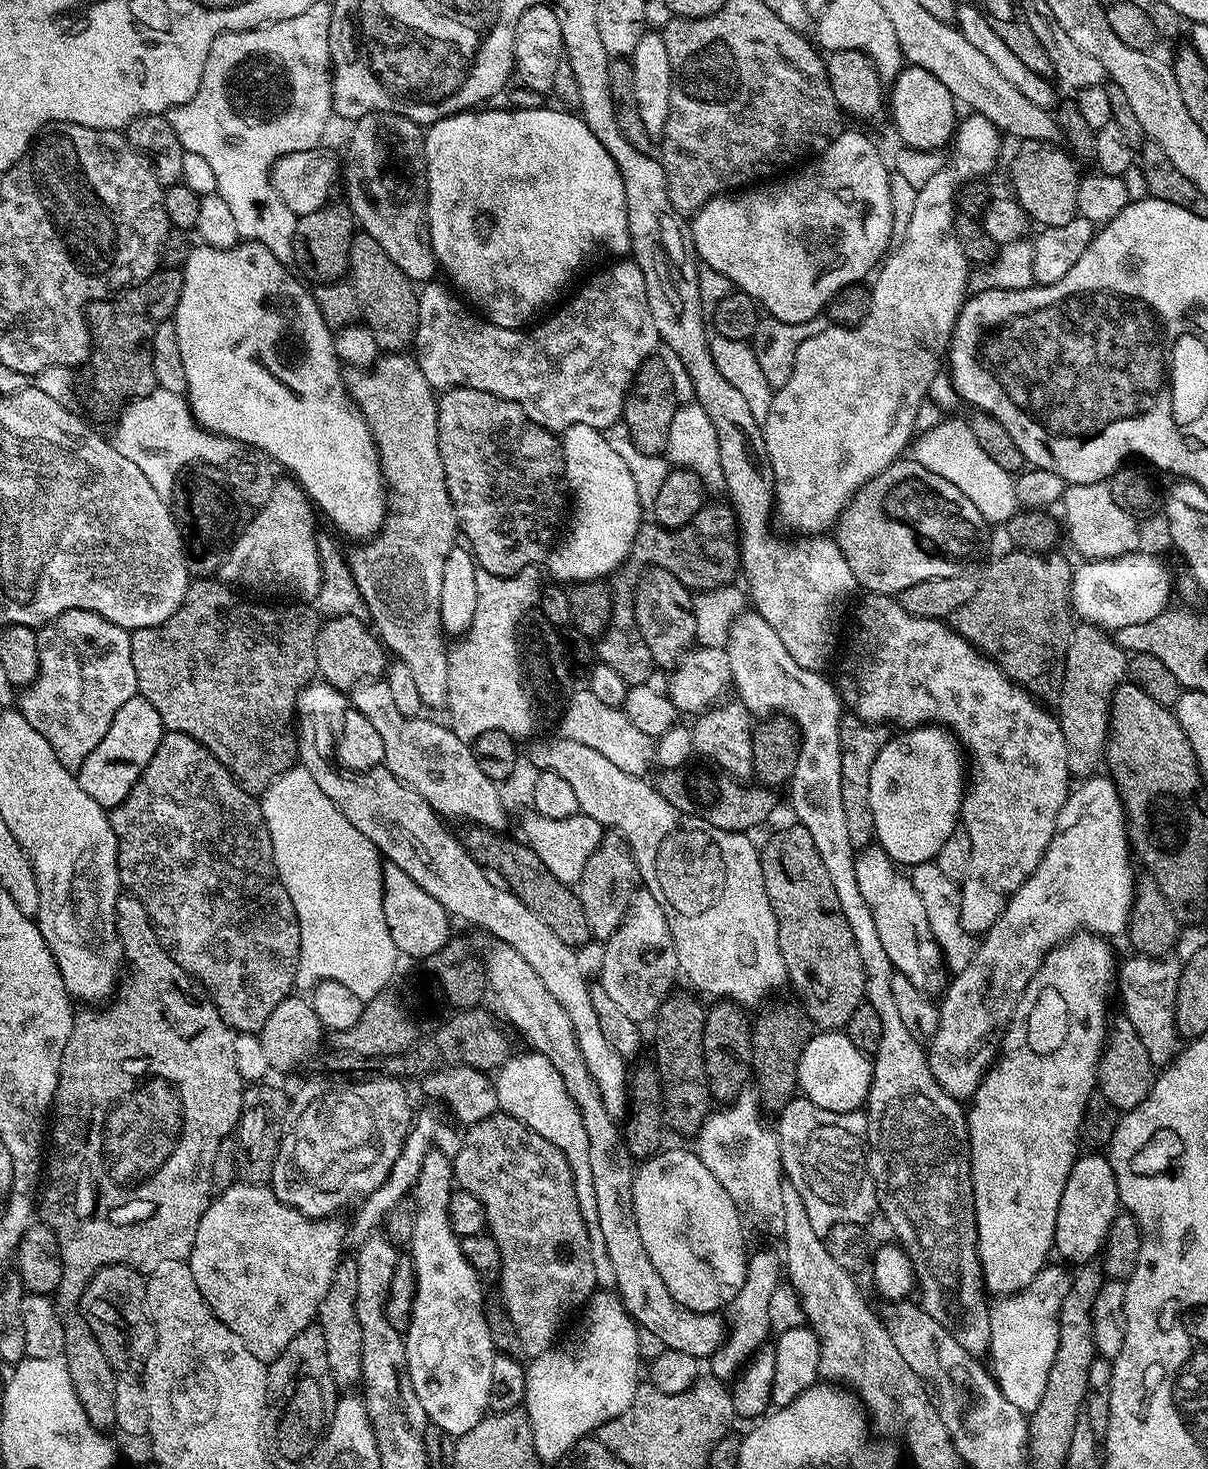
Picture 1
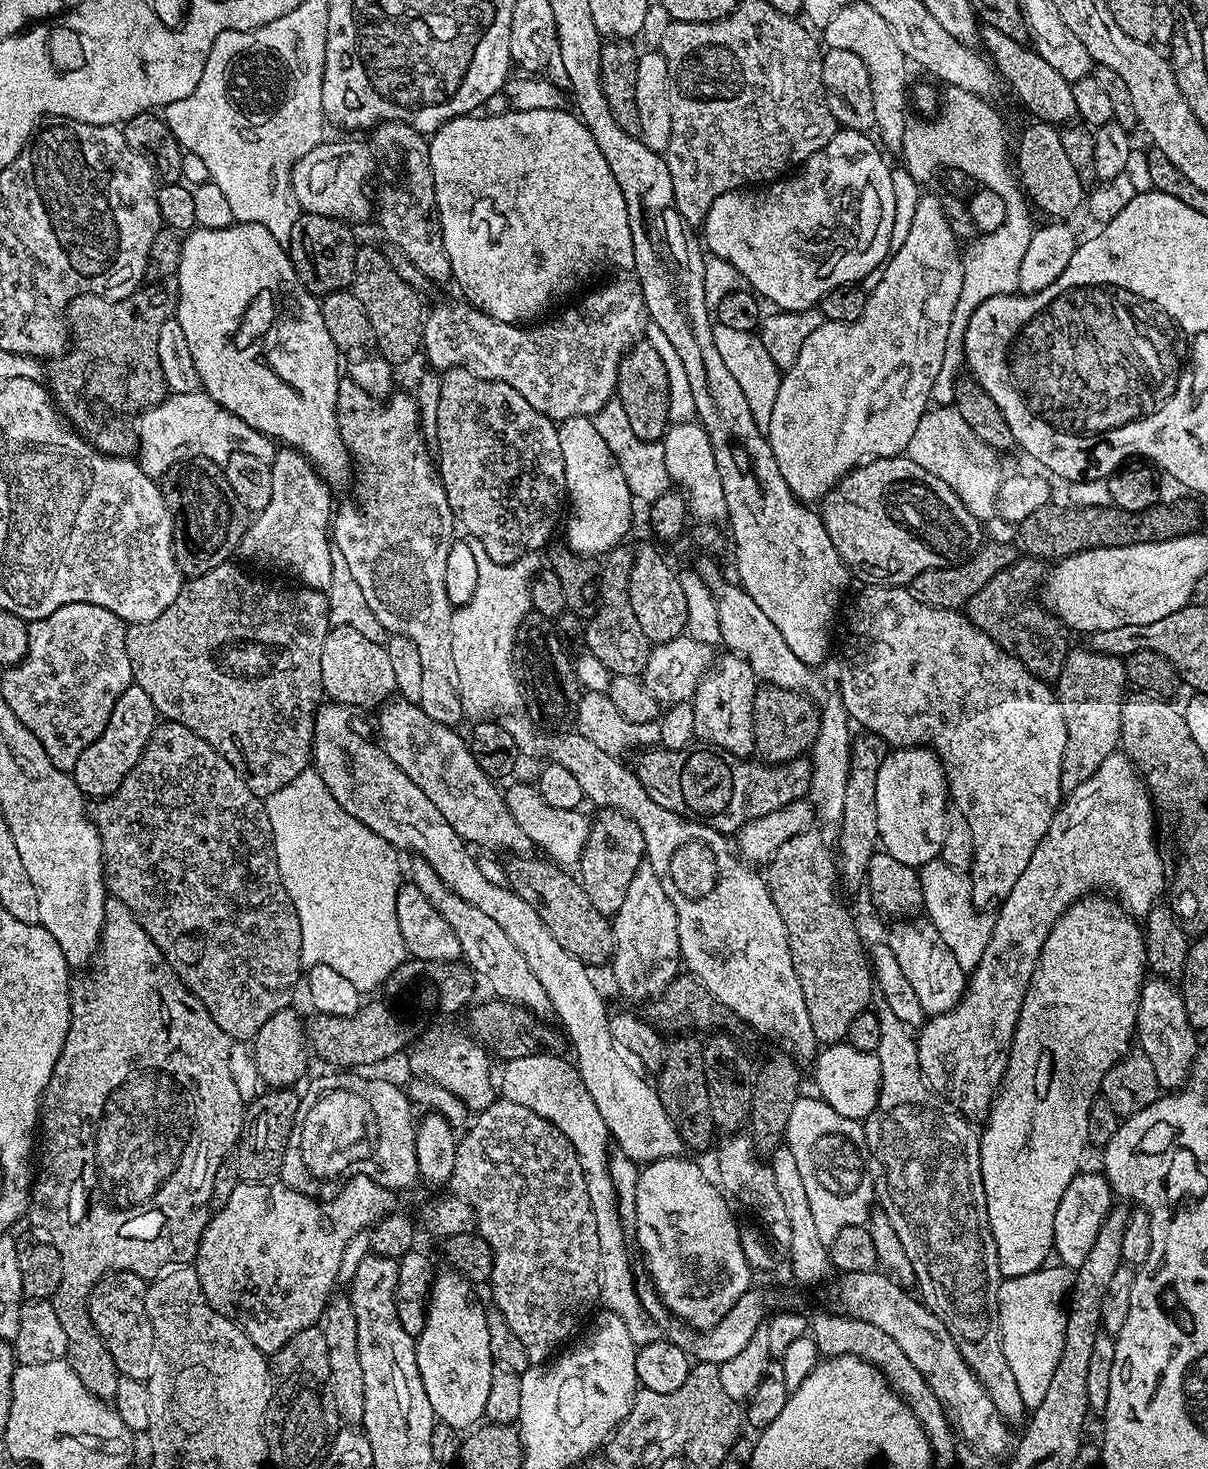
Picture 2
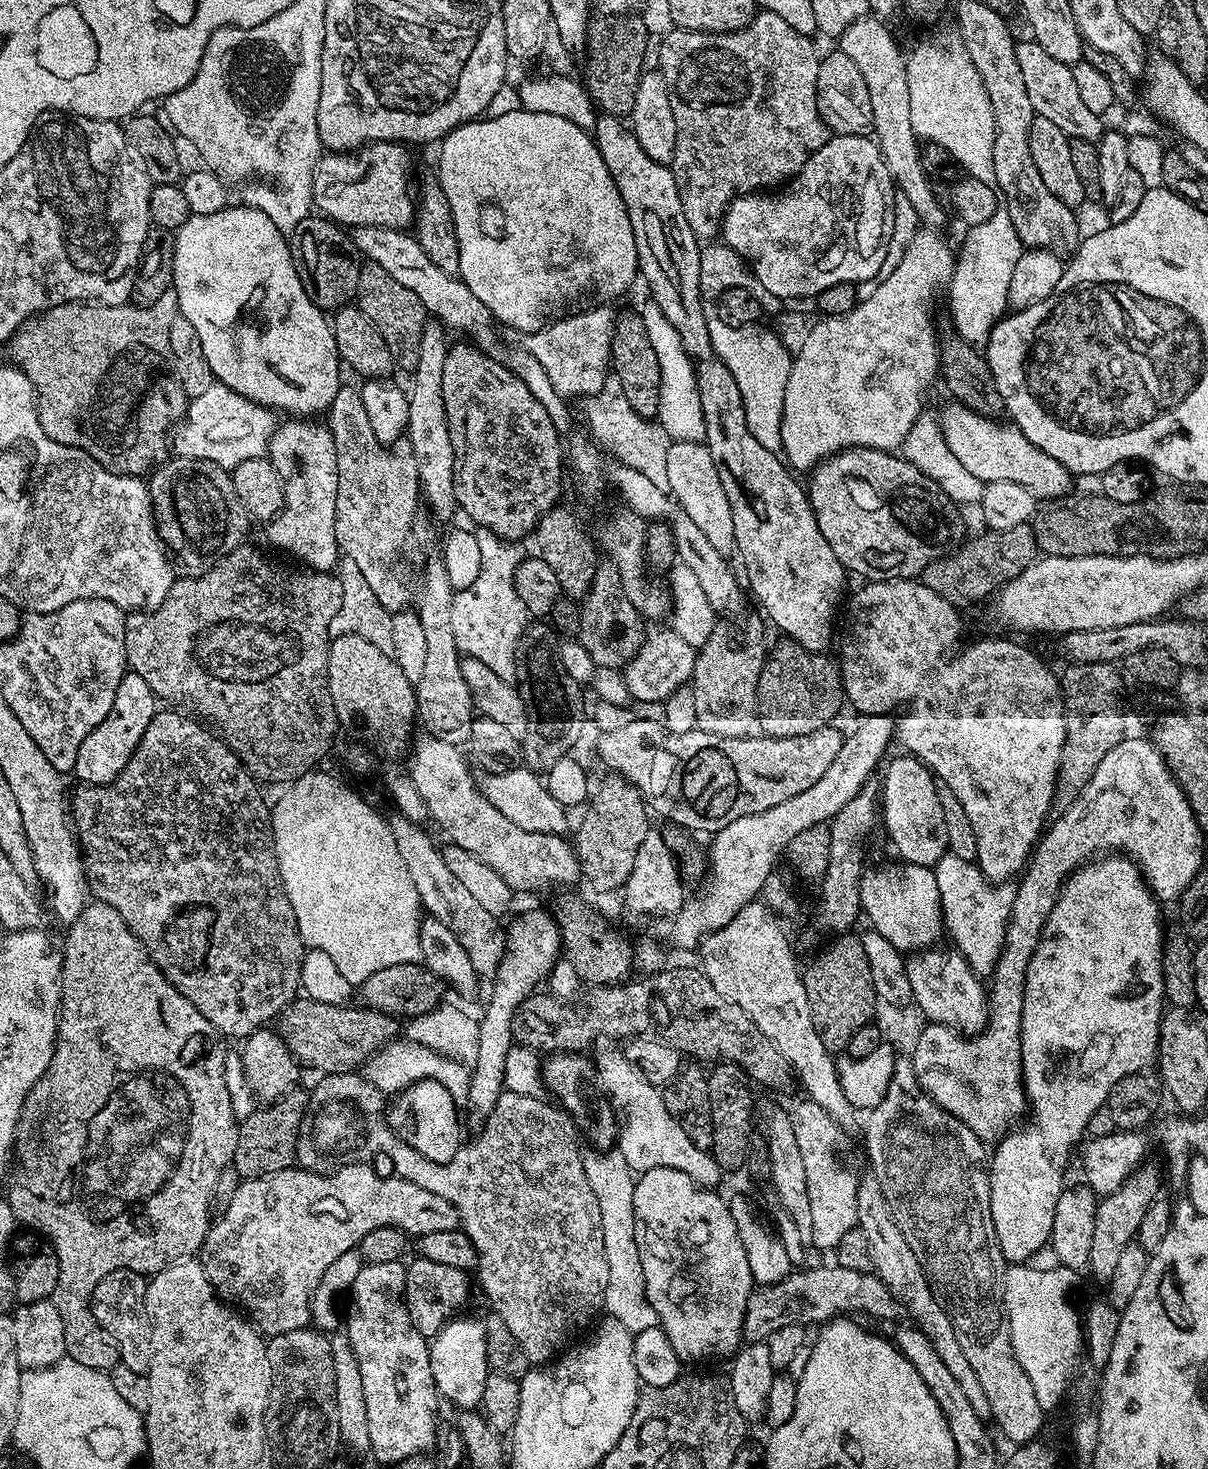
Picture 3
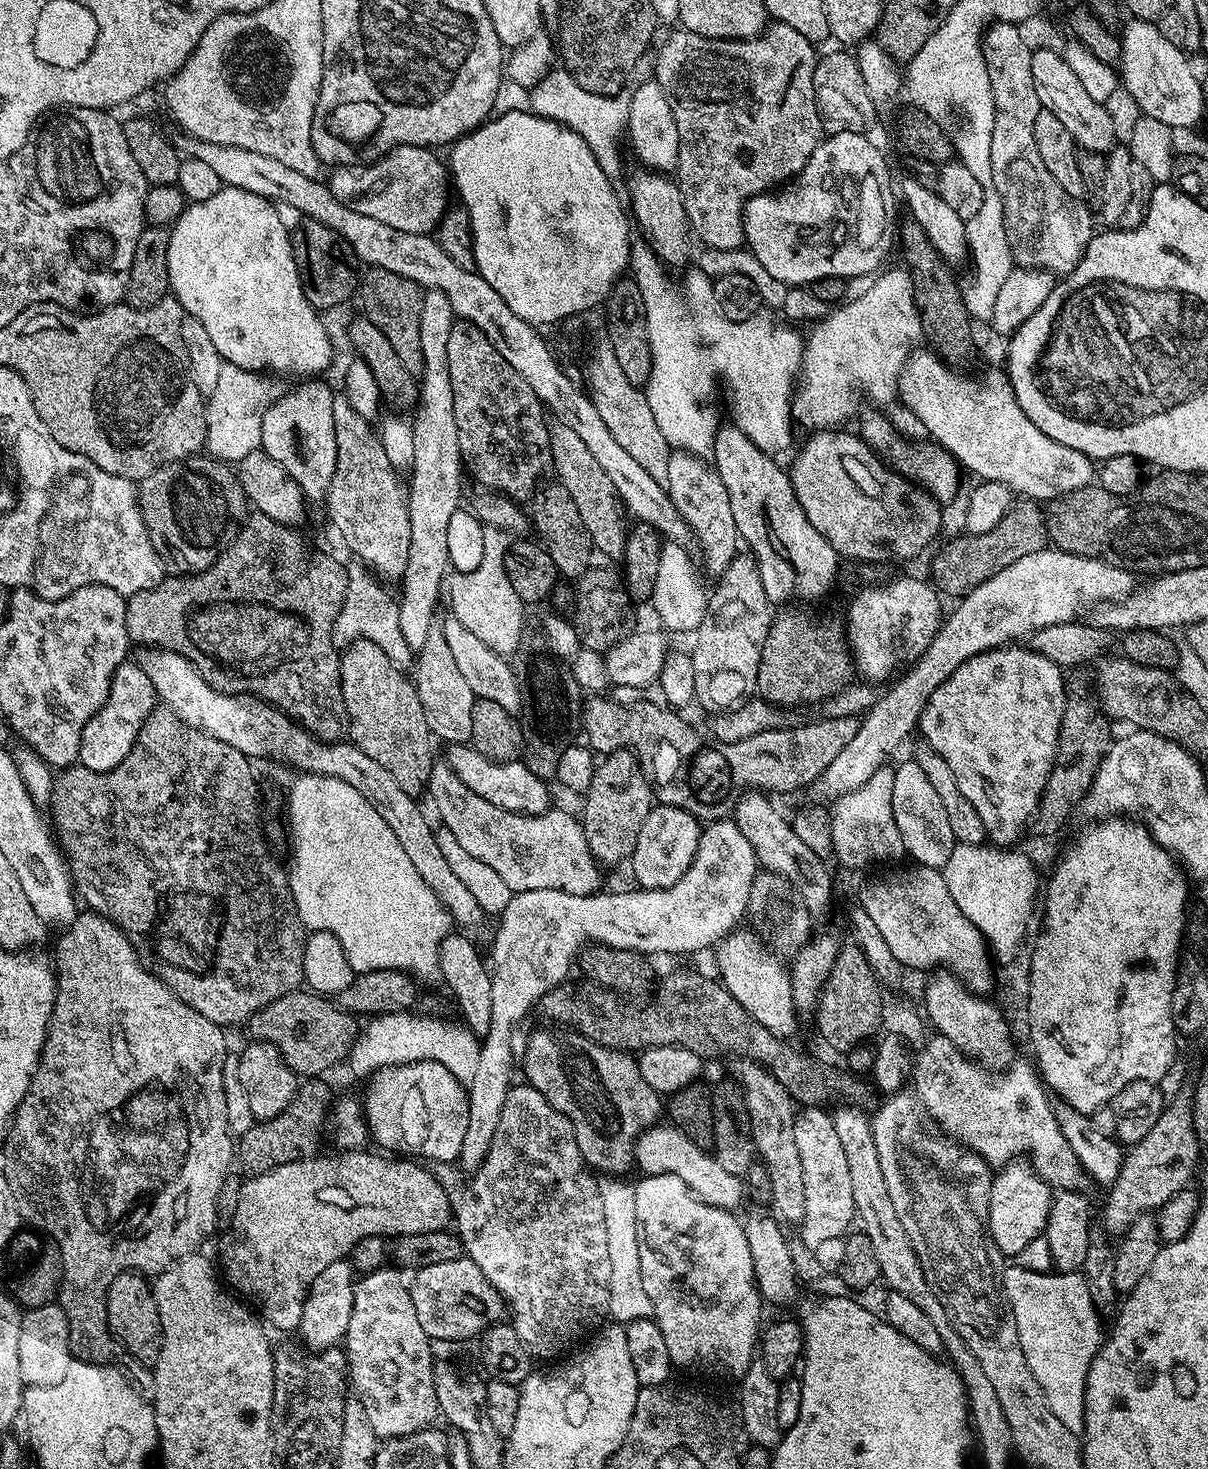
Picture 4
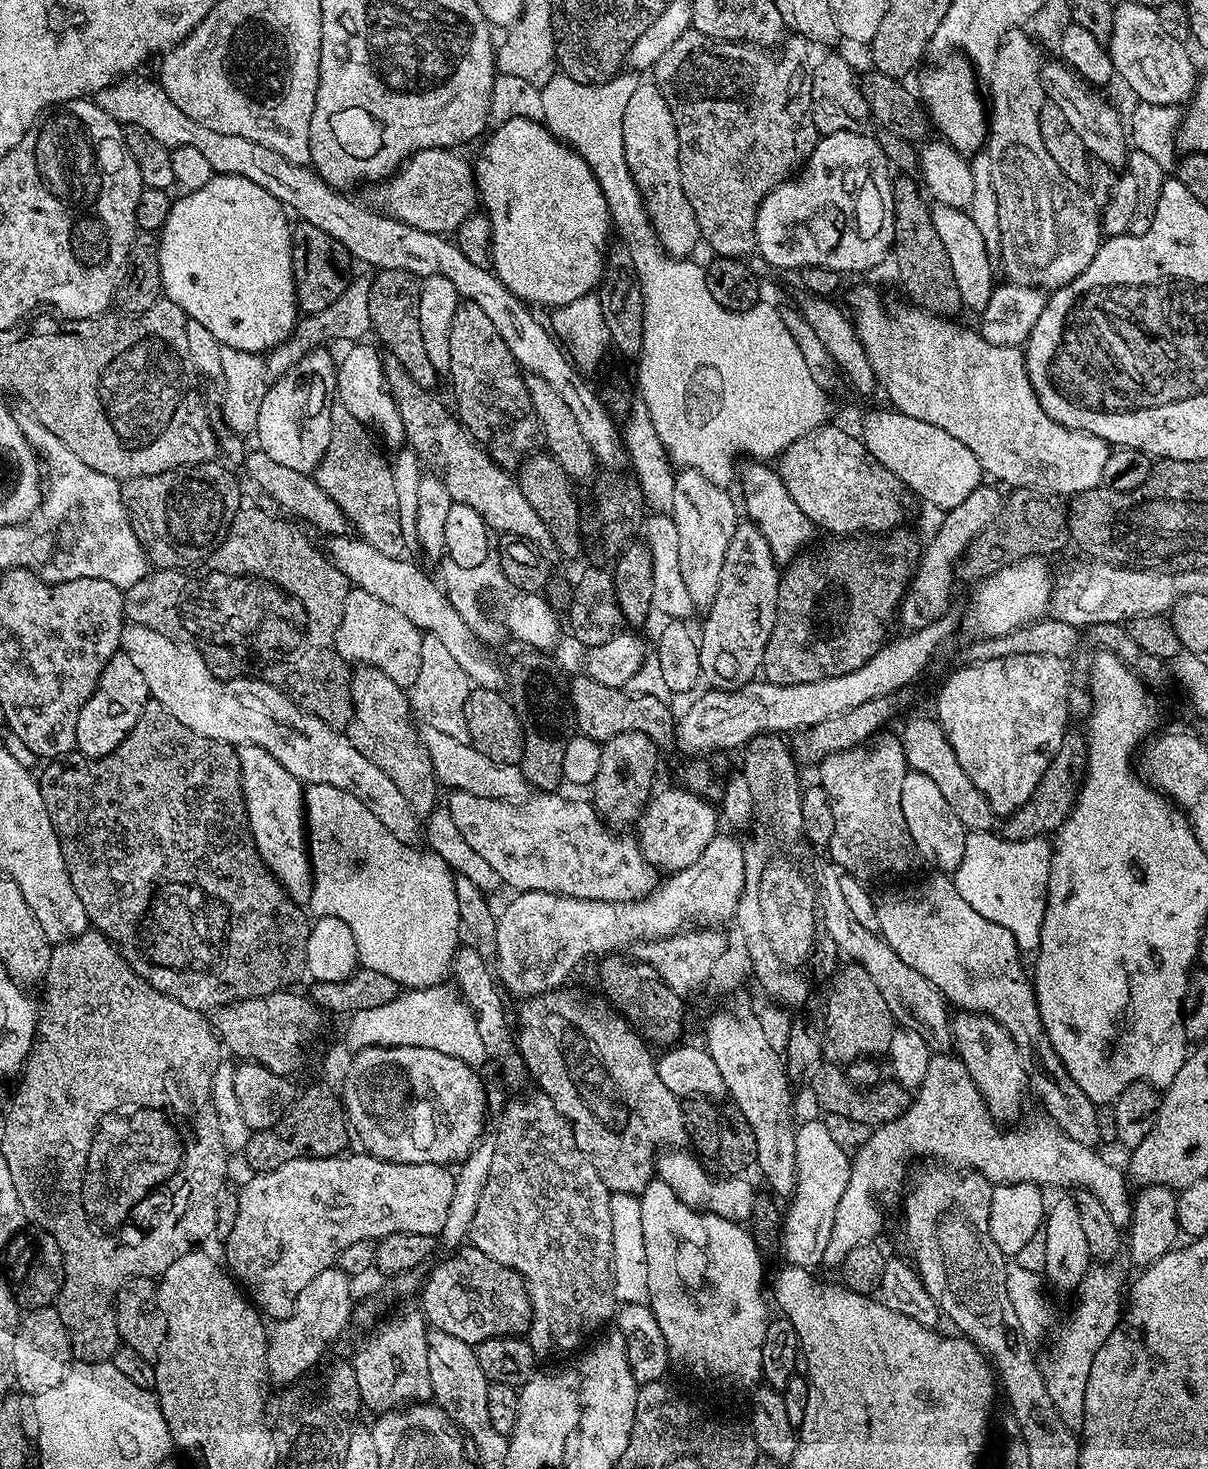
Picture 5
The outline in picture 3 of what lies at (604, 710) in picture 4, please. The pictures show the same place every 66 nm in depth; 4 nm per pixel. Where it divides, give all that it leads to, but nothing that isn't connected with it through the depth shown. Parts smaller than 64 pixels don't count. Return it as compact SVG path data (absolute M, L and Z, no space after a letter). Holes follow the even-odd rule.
M642 718L627 721L617 729L607 729L600 734L596 750L601 762L609 771L630 781L636 768L662 768L666 764L686 764L688 758L696 754L696 744L708 744L708 731L694 727L686 734L670 731L659 719ZM636 752L652 752L652 760L636 760Z

